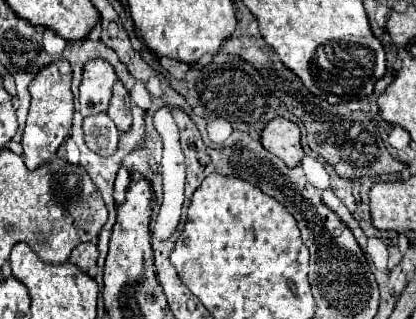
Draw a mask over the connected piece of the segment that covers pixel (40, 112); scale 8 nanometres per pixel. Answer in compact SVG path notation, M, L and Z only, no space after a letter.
M57 59L45 65L29 85L31 109L27 117L27 127L23 133L23 159L27 169L37 169L49 161L61 143L67 139L73 123L73 93L71 93L71 67L69 61Z

